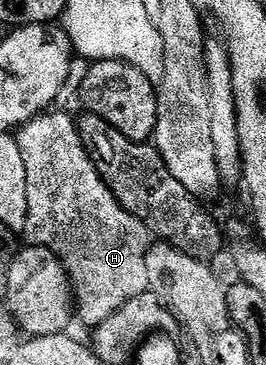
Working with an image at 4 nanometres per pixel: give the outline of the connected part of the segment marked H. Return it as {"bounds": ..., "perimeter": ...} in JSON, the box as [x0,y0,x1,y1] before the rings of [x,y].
{"bounds":[16,111,150,327],"perimeter":[[[48,111],[33,118],[24,126],[21,126],[16,135],[19,151],[22,154],[22,161],[26,166],[27,177],[27,227],[24,232],[24,239],[27,239],[25,242],[29,246],[46,248],[59,258],[70,280],[75,322],[79,322],[84,327],[98,327],[105,322],[107,324],[114,317],[116,311],[120,310],[130,299],[137,298],[138,295],[148,292],[149,280],[147,278],[144,256],[147,253],[150,232],[142,221],[122,208],[121,203],[116,200],[109,187],[105,185],[78,133],[78,125],[75,118],[64,113],[52,112]]]}

